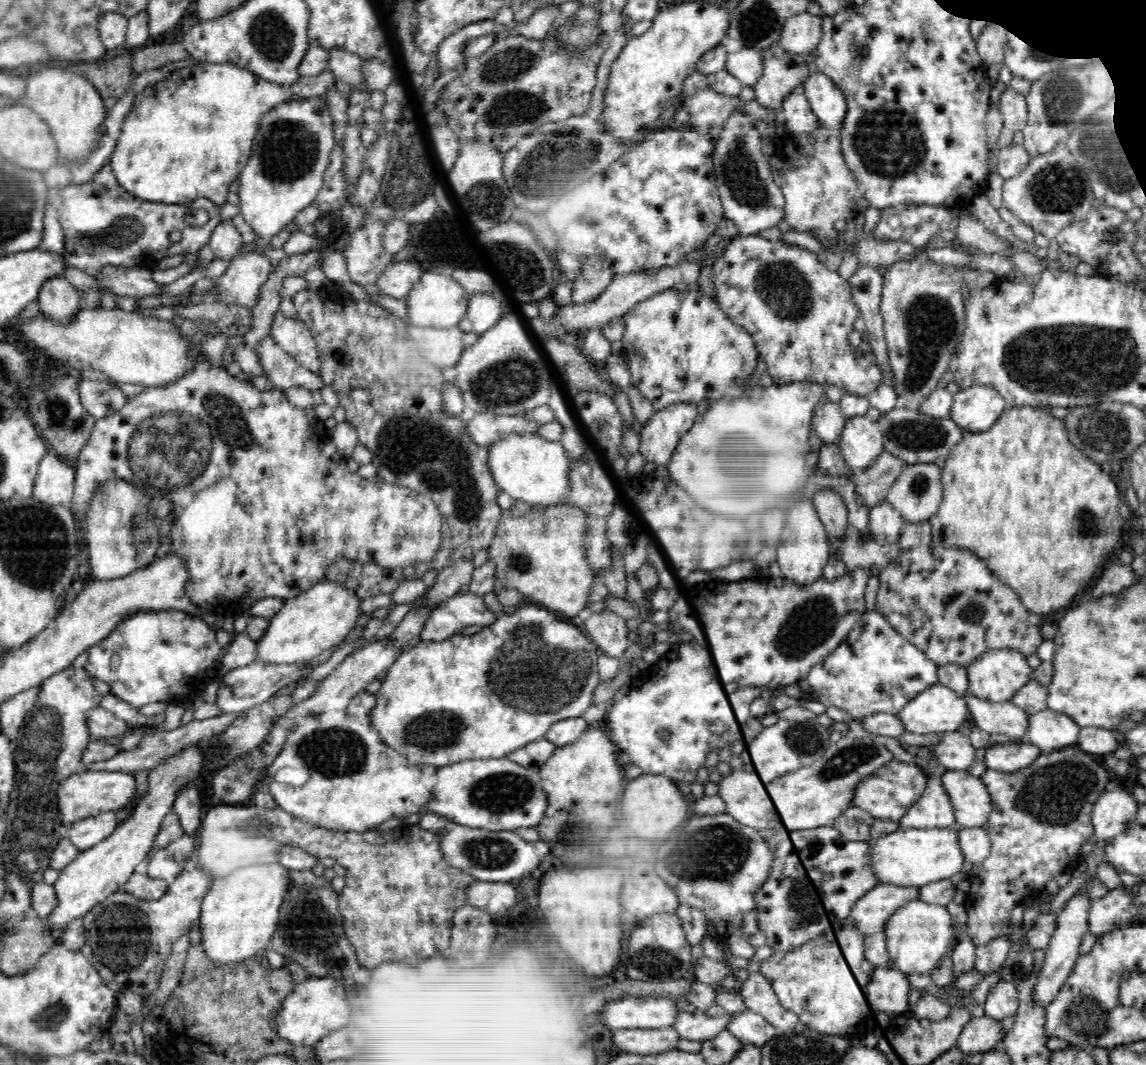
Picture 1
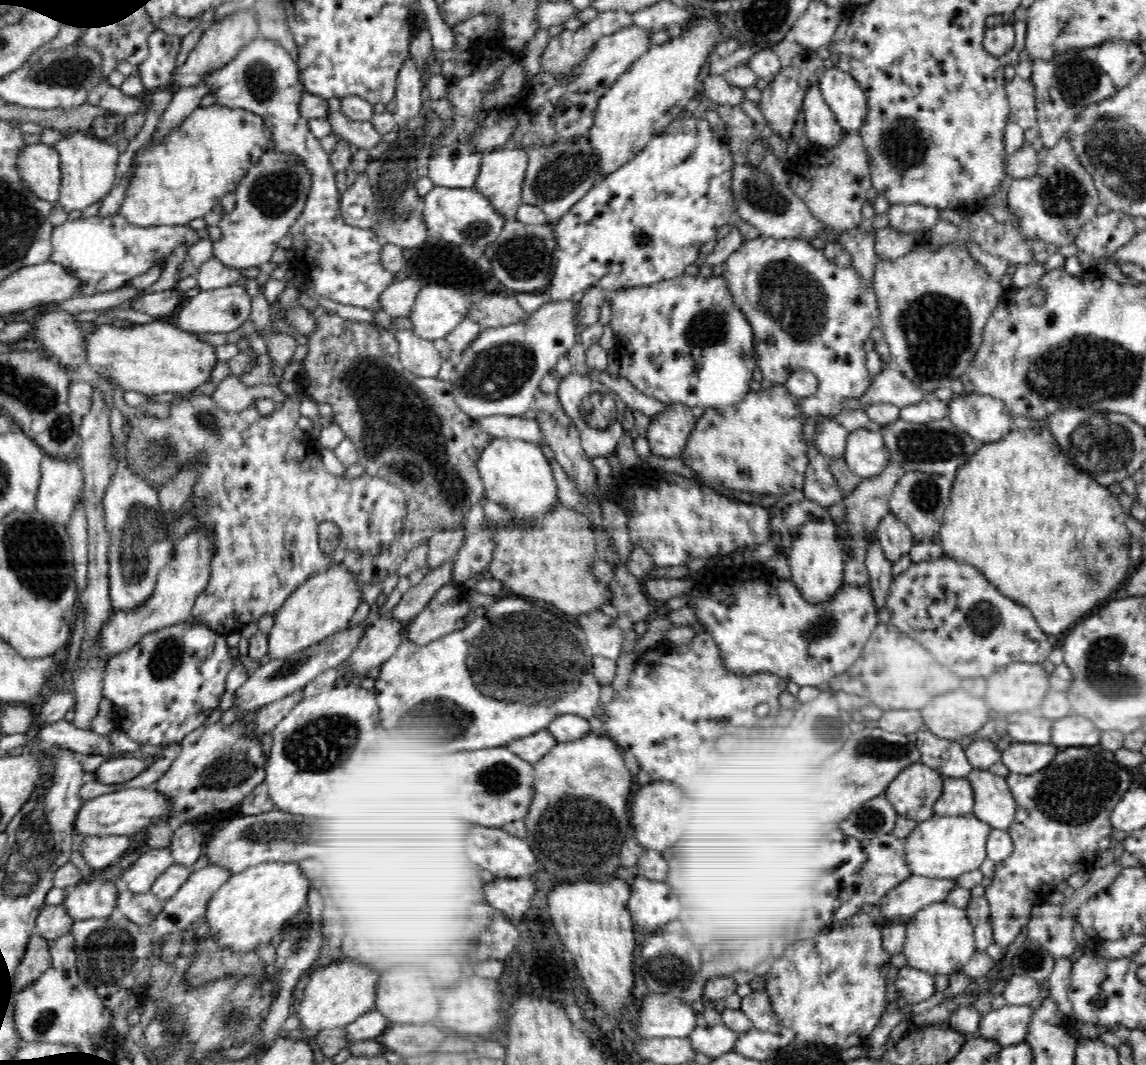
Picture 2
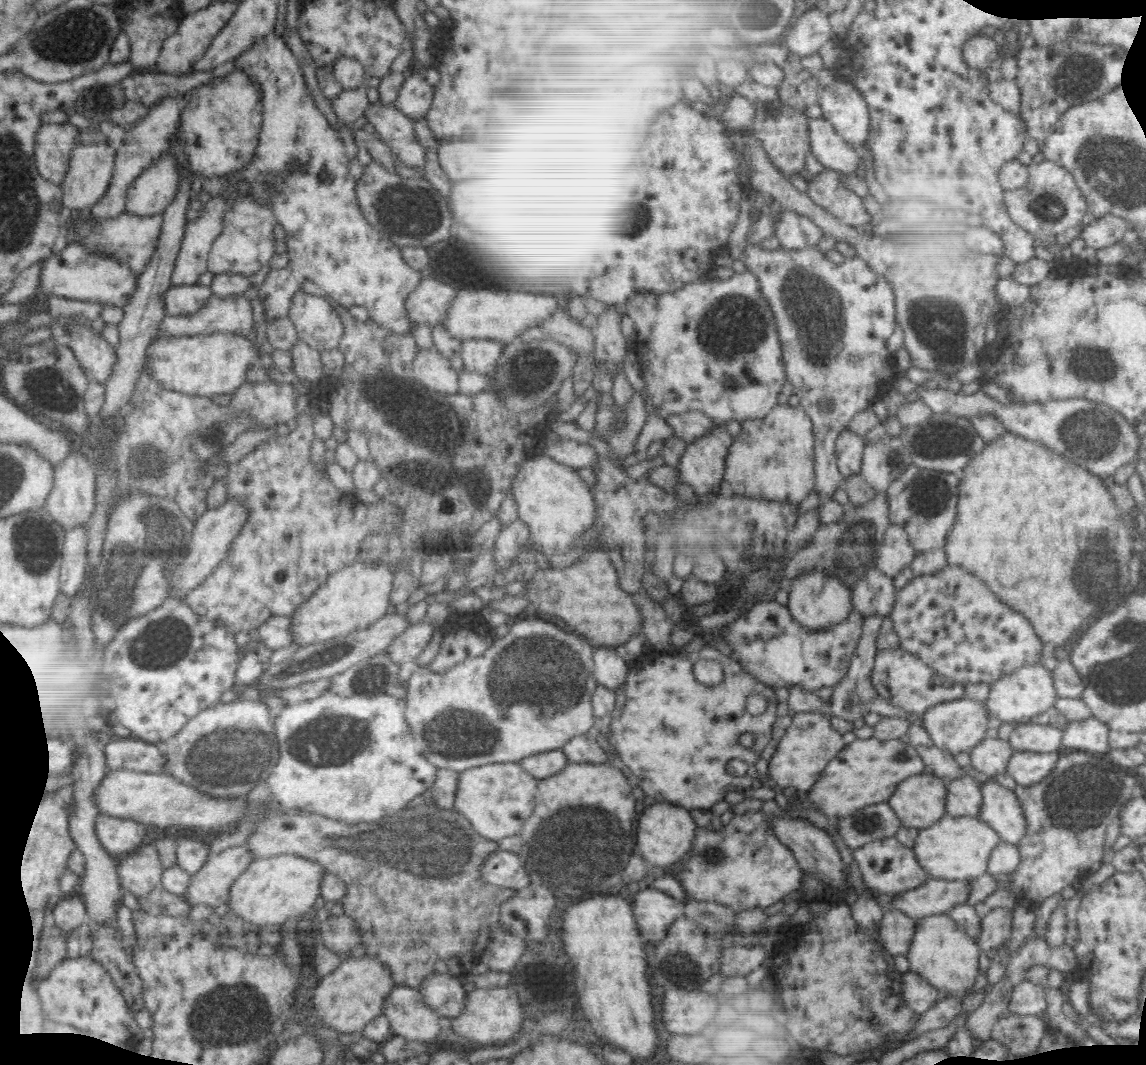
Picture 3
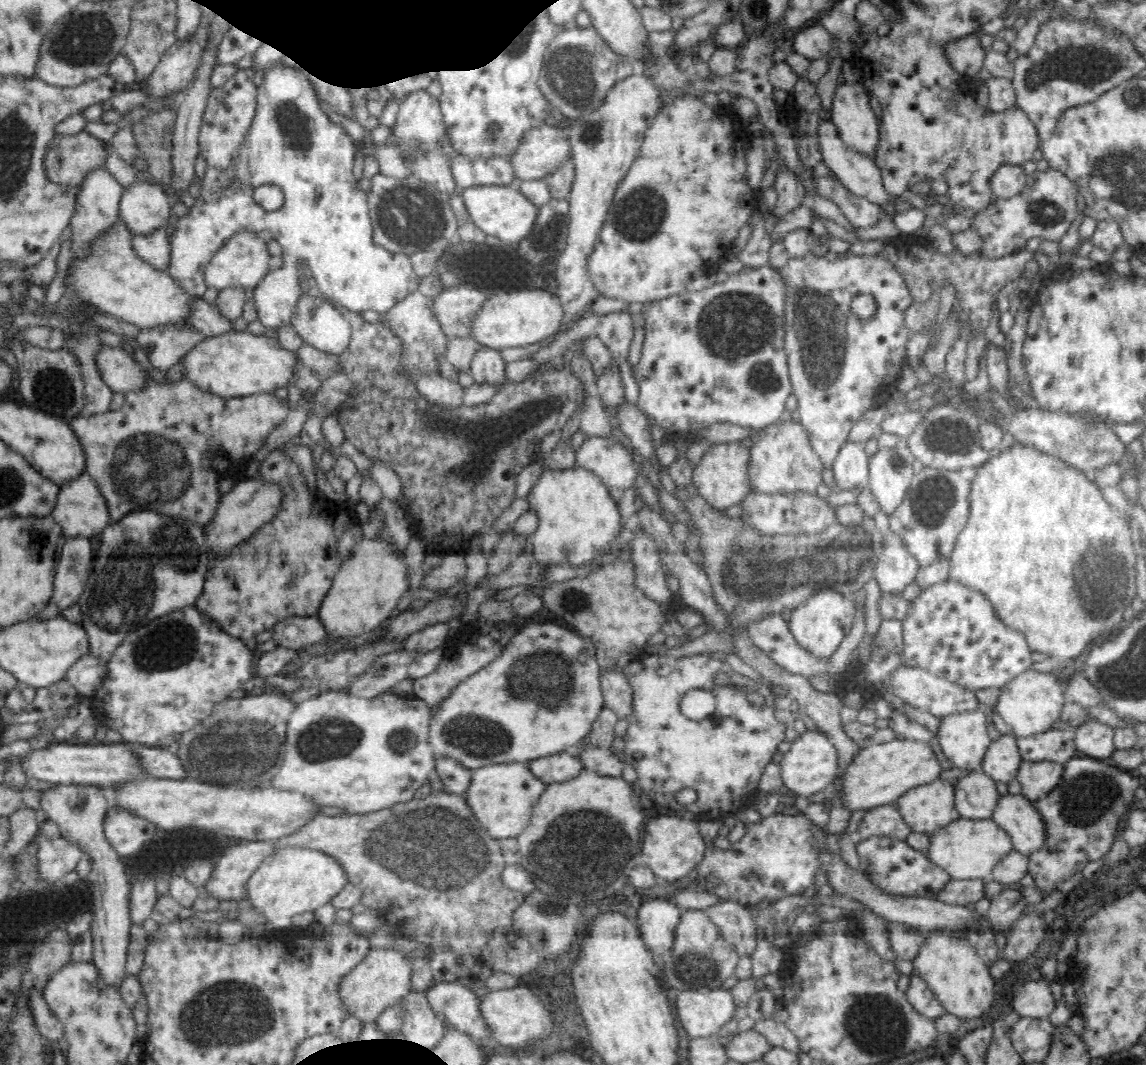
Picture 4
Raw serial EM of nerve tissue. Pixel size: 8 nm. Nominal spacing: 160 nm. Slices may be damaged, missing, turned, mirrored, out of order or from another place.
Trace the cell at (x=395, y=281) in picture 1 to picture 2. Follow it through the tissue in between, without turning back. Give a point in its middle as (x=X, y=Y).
(x=398, y=300)

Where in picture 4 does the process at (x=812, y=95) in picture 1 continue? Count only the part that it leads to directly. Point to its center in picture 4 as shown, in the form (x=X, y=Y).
(x=852, y=114)

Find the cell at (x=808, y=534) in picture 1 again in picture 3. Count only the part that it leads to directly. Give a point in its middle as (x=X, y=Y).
(x=816, y=602)

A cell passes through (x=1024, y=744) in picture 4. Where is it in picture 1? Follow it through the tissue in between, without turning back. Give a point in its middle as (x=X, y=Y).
(x=1008, y=719)

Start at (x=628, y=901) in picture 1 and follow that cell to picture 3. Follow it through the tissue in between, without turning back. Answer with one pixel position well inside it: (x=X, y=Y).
(x=654, y=911)

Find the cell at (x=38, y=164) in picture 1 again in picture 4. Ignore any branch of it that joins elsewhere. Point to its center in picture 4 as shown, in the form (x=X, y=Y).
(x=69, y=159)

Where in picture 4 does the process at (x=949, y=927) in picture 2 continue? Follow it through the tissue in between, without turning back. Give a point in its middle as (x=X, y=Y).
(x=963, y=983)

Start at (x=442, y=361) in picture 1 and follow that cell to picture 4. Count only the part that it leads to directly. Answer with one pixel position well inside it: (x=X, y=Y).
(x=447, y=392)

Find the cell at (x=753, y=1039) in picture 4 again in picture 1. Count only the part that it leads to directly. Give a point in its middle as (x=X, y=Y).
(x=697, y=1027)

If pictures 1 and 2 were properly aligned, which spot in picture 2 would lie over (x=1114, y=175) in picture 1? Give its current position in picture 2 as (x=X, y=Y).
(x=1125, y=170)

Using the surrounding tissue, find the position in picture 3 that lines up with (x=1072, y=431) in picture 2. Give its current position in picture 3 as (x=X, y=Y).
(x=1067, y=419)

